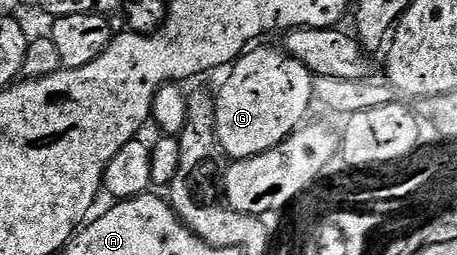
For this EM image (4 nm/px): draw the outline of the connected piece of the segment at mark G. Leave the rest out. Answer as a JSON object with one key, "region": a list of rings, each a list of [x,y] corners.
{"region":[[[280,47],[256,48],[238,56],[228,69],[229,77],[222,82],[221,93],[217,96],[217,104],[215,103],[217,141],[221,143],[222,153],[230,161],[246,160],[271,150],[276,144],[282,144],[291,133],[297,131],[302,123],[301,115],[309,108],[309,99],[313,100],[315,96],[315,77],[307,66],[300,64]]]}

